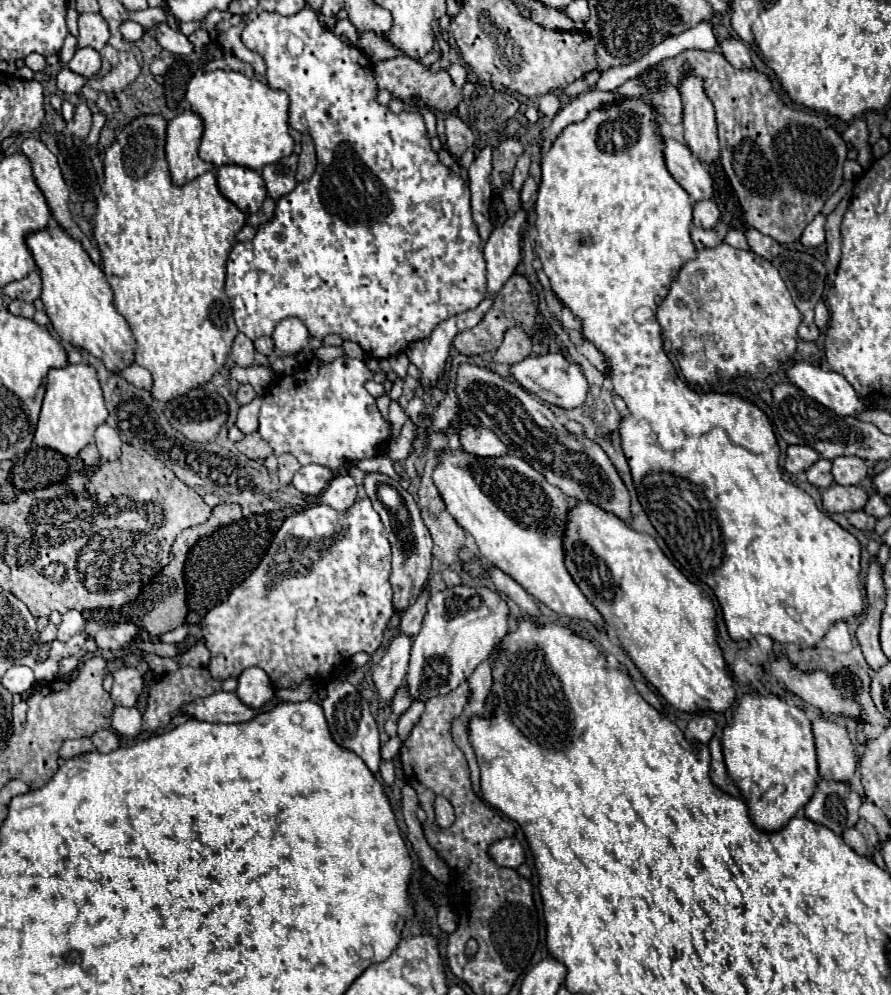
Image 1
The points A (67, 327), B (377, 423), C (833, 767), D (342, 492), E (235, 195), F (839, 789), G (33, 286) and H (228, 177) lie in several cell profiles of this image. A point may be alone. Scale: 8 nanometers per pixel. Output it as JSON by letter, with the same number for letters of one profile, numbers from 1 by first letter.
{"A":1,"B":2,"C":3,"D":4,"E":5,"F":6,"G":7,"H":5}

